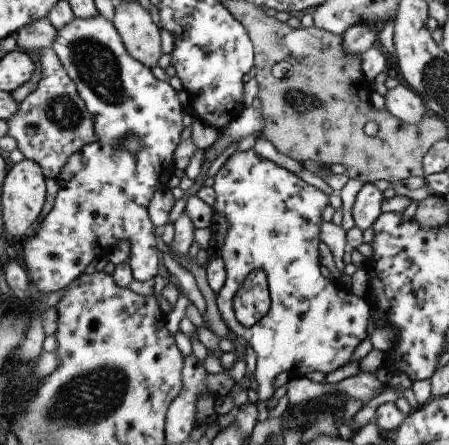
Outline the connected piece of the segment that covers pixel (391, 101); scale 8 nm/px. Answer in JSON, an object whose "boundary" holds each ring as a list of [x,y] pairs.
{"boundary":[[[398,84],[388,89],[385,95],[385,108],[402,123],[419,123],[429,112],[418,93],[409,86]]]}

